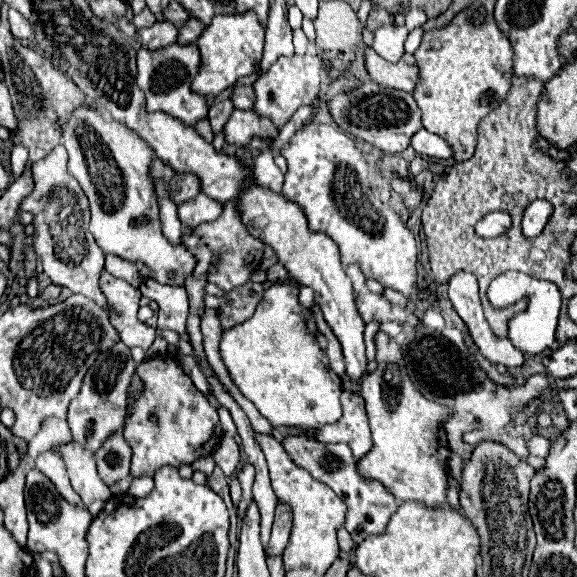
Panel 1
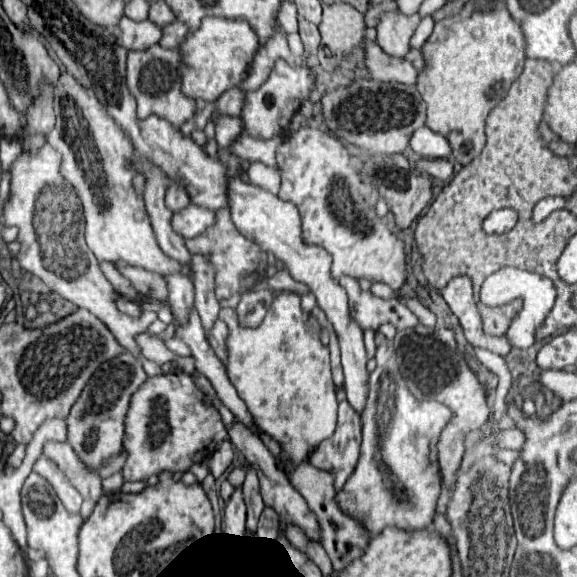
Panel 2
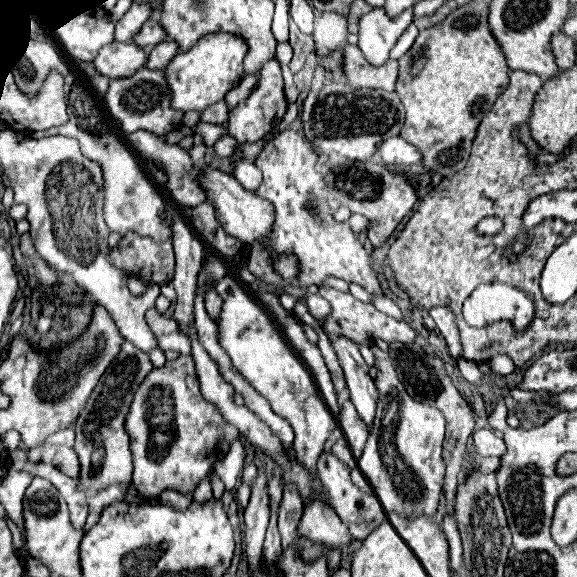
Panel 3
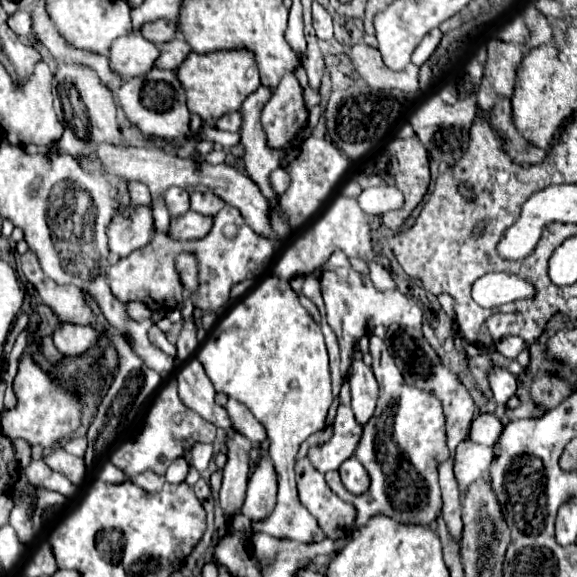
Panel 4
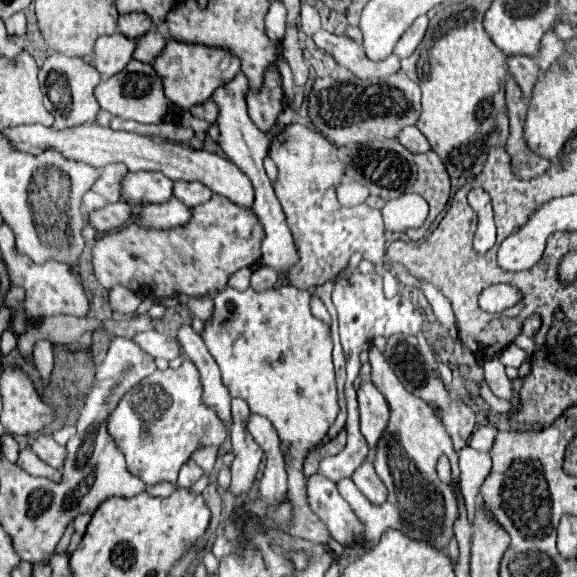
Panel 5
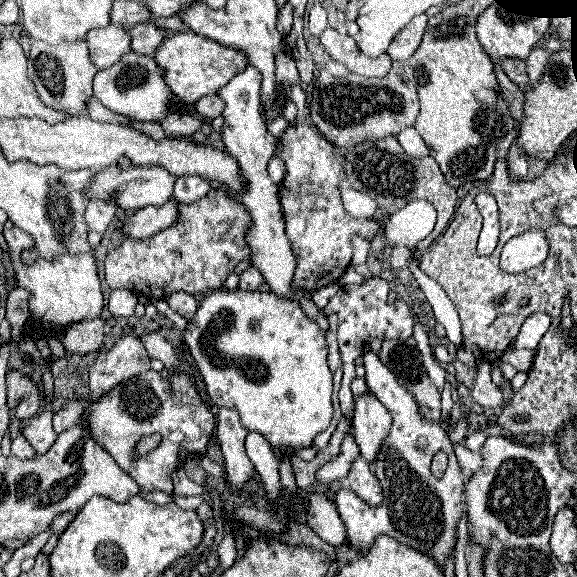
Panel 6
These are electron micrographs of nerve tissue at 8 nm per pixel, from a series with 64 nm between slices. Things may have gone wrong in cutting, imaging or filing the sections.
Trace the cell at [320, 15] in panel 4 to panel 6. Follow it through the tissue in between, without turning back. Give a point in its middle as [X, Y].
[318, 20]

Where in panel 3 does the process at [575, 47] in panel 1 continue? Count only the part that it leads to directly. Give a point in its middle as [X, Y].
[565, 47]

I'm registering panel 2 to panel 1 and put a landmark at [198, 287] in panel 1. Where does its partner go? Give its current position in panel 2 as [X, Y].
[211, 300]

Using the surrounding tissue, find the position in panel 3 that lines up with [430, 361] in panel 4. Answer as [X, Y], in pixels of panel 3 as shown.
[428, 378]

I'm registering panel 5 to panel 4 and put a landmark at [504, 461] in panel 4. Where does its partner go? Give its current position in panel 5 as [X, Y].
[508, 467]

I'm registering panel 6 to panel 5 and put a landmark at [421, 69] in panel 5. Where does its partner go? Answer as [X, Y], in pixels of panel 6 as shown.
[420, 71]

